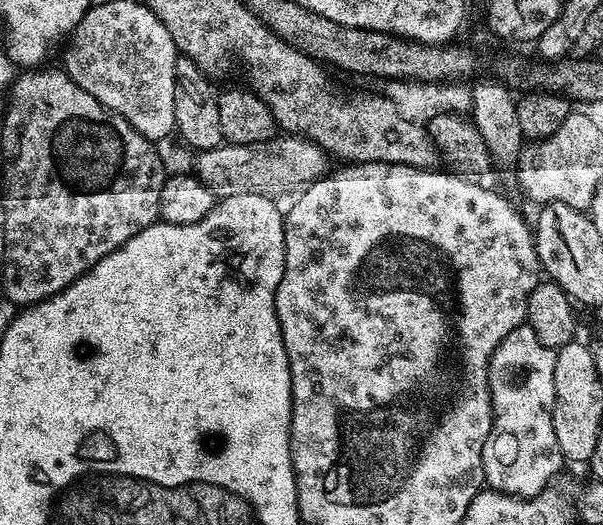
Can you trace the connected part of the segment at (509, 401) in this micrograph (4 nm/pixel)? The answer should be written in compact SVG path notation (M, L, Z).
M515 328L489 358L489 388L493 398L493 428L483 449L485 483L494 491L528 497L537 495L554 482L561 471L563 456L555 437L556 350L539 341L533 328Z

